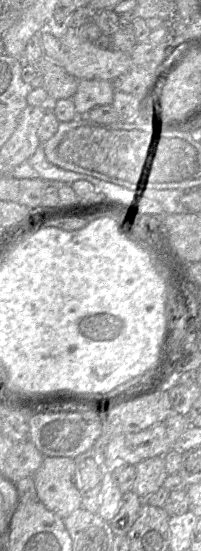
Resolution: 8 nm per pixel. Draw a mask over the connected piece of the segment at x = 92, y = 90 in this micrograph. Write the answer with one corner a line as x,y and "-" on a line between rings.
103,79
78,80
78,86
72,100
77,116
85,115
90,109
99,105
111,105
114,87
112,82

